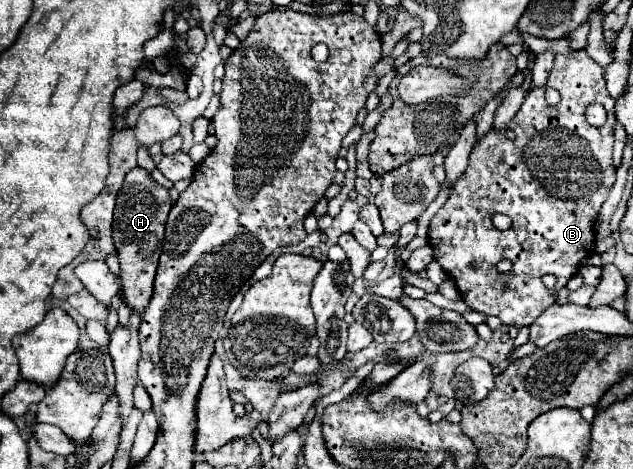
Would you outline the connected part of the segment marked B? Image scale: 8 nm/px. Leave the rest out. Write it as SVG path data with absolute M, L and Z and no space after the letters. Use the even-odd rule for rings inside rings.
M585 50L557 54L547 86L561 94L561 102L557 106L547 106L545 88L533 86L505 132L491 128L481 140L477 140L469 156L467 170L455 182L447 204L429 222L429 244L435 252L435 260L455 282L465 304L487 316L497 316L503 324L517 328L531 326L539 314L555 304L553 298L557 298L557 292L579 270L581 262L593 254L593 222L615 184L611 154L613 126L617 120L613 114L613 98L605 88L603 68L591 60ZM593 102L599 102L607 110L607 122L603 128L593 128L585 120L585 108ZM493 214L509 216L513 226L507 232L499 232L491 222ZM501 260L513 262L511 272L501 274L497 270ZM545 274L553 274L557 278L553 290L547 290L541 282Z

